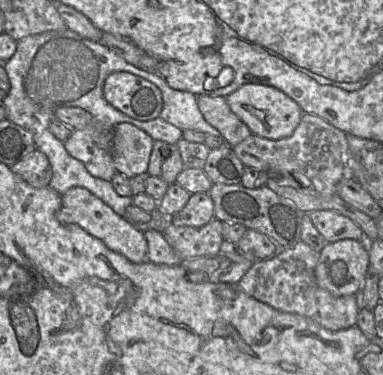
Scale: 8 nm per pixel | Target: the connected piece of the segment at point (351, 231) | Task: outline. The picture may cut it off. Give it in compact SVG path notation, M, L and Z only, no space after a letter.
M317 210L309 215L315 228L328 243L346 239L361 241L364 238L362 229L354 221L340 213Z

